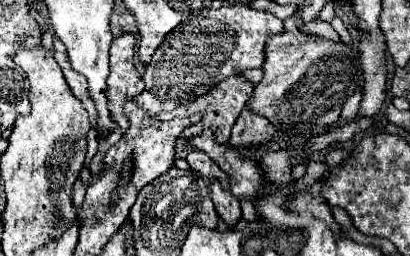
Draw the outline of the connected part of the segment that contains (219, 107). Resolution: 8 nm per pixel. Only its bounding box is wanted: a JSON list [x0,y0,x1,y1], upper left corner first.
[159,73,255,143]

